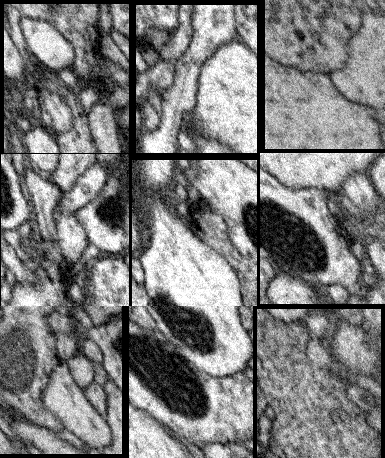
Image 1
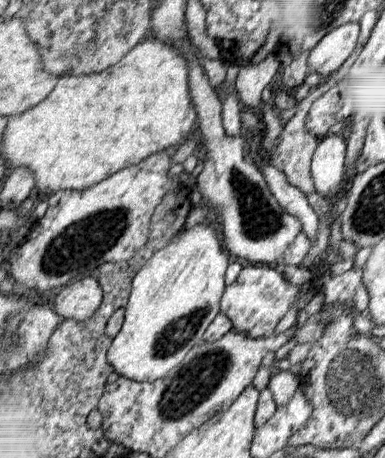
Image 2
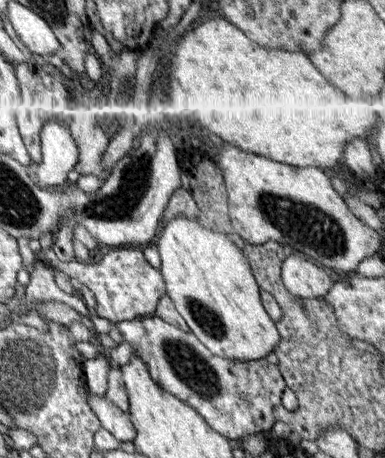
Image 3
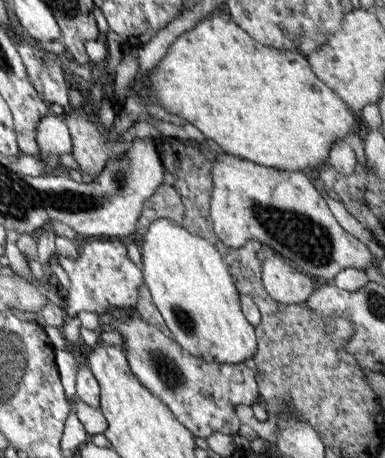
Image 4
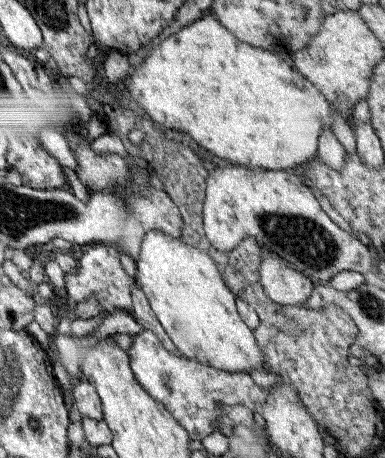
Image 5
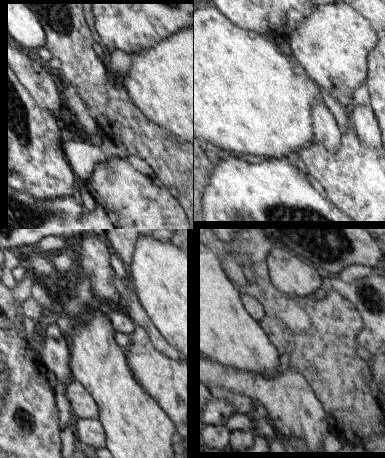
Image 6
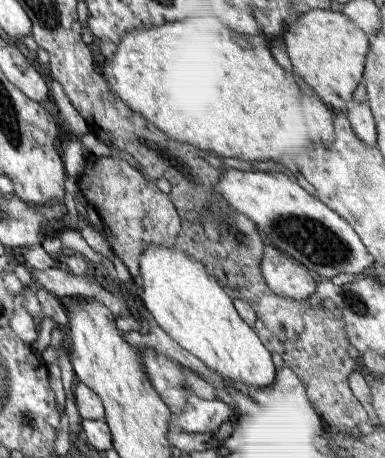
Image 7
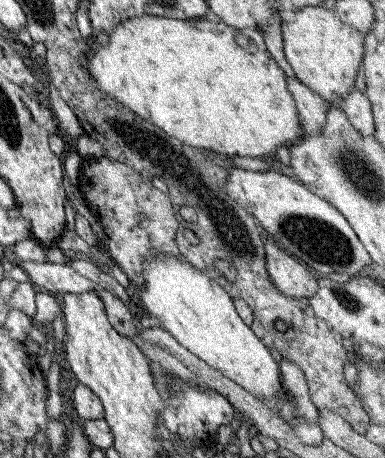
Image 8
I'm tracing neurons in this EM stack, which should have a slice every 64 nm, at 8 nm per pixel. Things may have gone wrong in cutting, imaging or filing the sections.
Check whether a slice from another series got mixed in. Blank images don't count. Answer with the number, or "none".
none

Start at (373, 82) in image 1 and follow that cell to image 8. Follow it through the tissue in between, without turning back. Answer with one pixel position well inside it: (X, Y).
(326, 54)

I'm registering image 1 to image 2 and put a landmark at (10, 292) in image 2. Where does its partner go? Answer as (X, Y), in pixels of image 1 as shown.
(359, 287)

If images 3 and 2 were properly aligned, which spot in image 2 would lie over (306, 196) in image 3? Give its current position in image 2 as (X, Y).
(78, 214)

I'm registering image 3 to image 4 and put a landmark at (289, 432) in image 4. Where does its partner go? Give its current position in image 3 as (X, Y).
(317, 424)

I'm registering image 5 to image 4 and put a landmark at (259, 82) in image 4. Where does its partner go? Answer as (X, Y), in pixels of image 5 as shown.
(251, 87)

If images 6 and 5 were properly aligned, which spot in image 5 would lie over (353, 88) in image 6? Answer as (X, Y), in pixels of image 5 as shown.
(352, 97)

